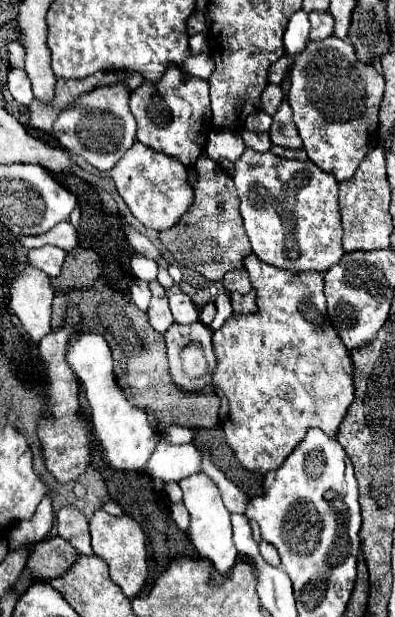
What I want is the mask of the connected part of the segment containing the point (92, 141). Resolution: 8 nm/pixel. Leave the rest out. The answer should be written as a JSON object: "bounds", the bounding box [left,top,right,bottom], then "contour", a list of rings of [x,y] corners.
{"bounds":[53,72,143,172],"contour":[[[125,72],[123,80],[115,86],[97,86],[91,92],[81,94],[73,104],[65,106],[53,122],[55,138],[71,152],[81,156],[93,168],[105,172],[111,170],[117,160],[135,144],[135,118],[129,112],[129,86],[141,86],[143,76],[139,72]]]}

